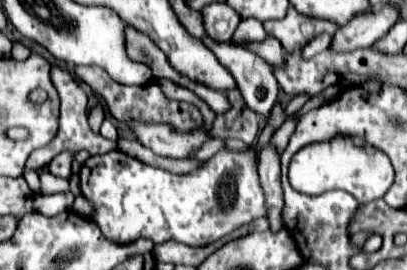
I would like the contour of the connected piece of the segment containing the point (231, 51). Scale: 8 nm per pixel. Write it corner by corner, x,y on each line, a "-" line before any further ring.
204,37
202,43
218,57
220,63
224,63
232,71
232,75
236,79
236,85
238,85
246,105
252,111
256,111
264,119
264,123
268,123
270,115
272,115
272,107
274,107
276,95
278,95
278,83
276,83
274,75
270,75
270,65
262,57
258,57
258,55
254,55
254,53
242,49
242,47
230,45
230,43
218,43
218,41
210,39
210,37

